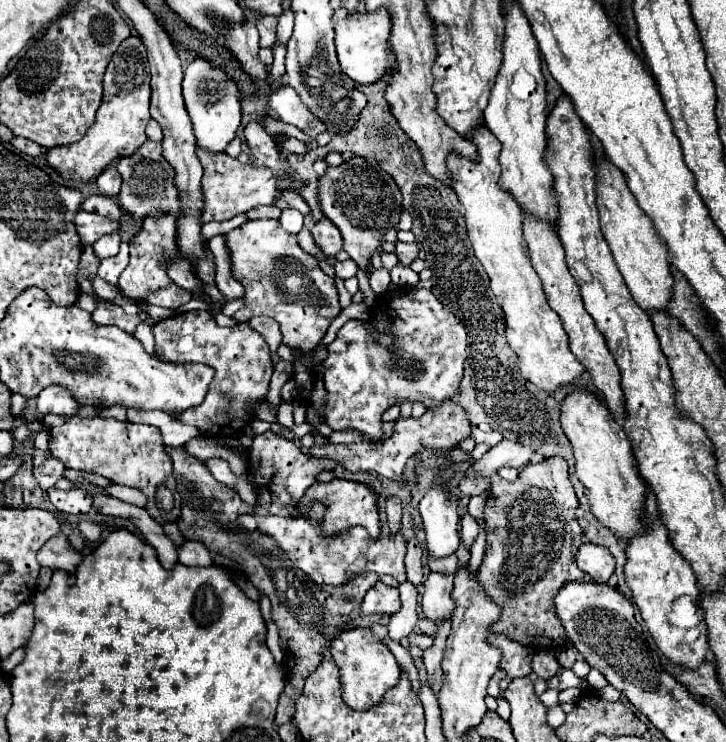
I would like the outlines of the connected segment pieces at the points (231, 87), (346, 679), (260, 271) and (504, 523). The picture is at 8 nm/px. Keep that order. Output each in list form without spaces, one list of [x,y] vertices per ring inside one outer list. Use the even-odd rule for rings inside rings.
[[[197,56],[185,68],[183,100],[185,110],[193,122],[197,146],[215,154],[225,152],[227,144],[235,138],[235,132],[241,124],[241,98],[237,82],[231,76],[227,76],[221,68],[213,66],[213,62]]]
[[[353,628],[347,632],[335,634],[329,644],[329,652],[341,674],[343,700],[353,710],[367,710],[375,706],[381,700],[381,696],[393,684],[397,684],[397,676],[401,672],[399,664],[395,656],[389,652],[389,648],[373,636],[371,628]]]
[[[247,220],[243,226],[239,226],[237,230],[227,234],[227,246],[231,252],[233,276],[245,288],[245,310],[239,316],[253,318],[253,316],[265,314],[265,316],[277,320],[281,334],[283,334],[283,344],[287,344],[289,348],[293,348],[301,354],[309,354],[319,344],[319,340],[325,336],[329,324],[341,312],[335,280],[319,268],[317,260],[311,254],[305,254],[299,248],[297,236],[285,232],[281,228],[279,220]]]
[[[555,456],[555,458],[545,458],[543,462],[537,464],[527,464],[519,472],[519,478],[515,482],[507,482],[499,476],[493,476],[487,506],[485,506],[487,544],[477,578],[483,592],[501,608],[501,616],[493,622],[491,632],[503,634],[531,650],[535,648],[555,650],[569,644],[563,624],[555,614],[553,598],[567,582],[585,578],[585,572],[581,572],[575,566],[575,554],[581,546],[583,530],[575,516],[575,508],[579,506],[579,502],[567,470],[569,470],[567,462]]]

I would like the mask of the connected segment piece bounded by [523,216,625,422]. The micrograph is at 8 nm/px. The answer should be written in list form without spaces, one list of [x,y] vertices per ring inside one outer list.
[[[527,216],[523,220],[523,232],[525,232],[525,240],[529,244],[529,256],[531,256],[533,268],[537,270],[539,278],[543,280],[547,302],[559,314],[559,318],[563,320],[563,328],[565,328],[565,332],[569,336],[569,342],[571,342],[571,352],[581,360],[581,364],[587,368],[587,372],[591,372],[593,384],[605,396],[605,404],[615,414],[615,418],[619,422],[623,422],[625,420],[625,402],[623,402],[619,368],[617,368],[611,352],[607,350],[603,334],[597,330],[591,314],[583,306],[579,286],[573,280],[573,276],[569,274],[569,268],[565,264],[565,252],[563,252],[561,242],[557,240],[557,234],[553,232],[553,228],[549,224],[545,226],[545,222],[541,222],[537,218],[531,218],[531,216]]]

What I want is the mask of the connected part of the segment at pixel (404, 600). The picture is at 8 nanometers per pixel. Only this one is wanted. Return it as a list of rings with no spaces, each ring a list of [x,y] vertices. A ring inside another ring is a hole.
[[[411,582],[399,584],[401,594],[401,610],[389,620],[389,636],[391,640],[401,640],[409,636],[417,624],[417,588]]]

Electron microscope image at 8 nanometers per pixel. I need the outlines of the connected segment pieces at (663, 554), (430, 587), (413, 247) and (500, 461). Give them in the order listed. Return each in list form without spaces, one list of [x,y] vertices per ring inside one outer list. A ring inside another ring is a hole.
[[[647,492],[645,516],[649,516],[649,530],[643,536],[637,536],[627,546],[627,562],[625,576],[627,586],[633,592],[635,604],[657,644],[657,648],[669,658],[673,666],[683,670],[699,668],[709,654],[707,642],[707,624],[703,622],[703,610],[699,616],[699,590],[693,570],[685,558],[673,550],[669,542],[669,534],[659,520],[657,502],[651,492]],[[679,598],[685,598],[685,604],[677,604]]]
[[[429,572],[423,588],[421,610],[429,620],[443,620],[443,616],[451,616],[455,610],[455,602],[451,598],[455,574],[437,574]]]
[[[397,242],[395,246],[397,246],[395,254],[397,254],[399,262],[403,262],[405,266],[409,266],[409,264],[417,258],[417,254],[419,254],[419,246],[417,246],[417,244],[403,244],[403,242]]]
[[[501,440],[497,446],[493,446],[481,460],[475,462],[473,470],[469,470],[467,474],[479,474],[485,478],[491,478],[493,474],[497,474],[497,470],[501,466],[511,466],[511,468],[519,468],[525,462],[529,462],[533,458],[533,448],[525,446],[525,444],[517,444],[511,440]]]

